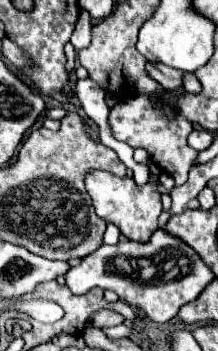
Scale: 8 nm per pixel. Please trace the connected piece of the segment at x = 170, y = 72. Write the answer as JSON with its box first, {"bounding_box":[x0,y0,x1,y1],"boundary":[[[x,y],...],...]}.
{"bounding_box":[146,64,182,90],"boundary":[[[146,64],[146,72],[150,74],[150,78],[154,78],[162,88],[166,90],[176,90],[182,86],[182,70],[174,70],[168,66],[158,66],[158,64]]]}

